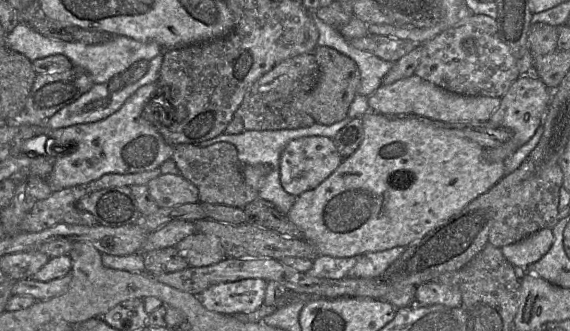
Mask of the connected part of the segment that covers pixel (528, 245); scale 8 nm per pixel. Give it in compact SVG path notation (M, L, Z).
M542 229L516 243L502 247L501 252L513 266L528 267L550 250L553 241L552 229Z

